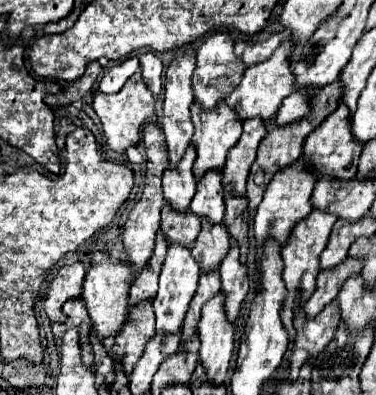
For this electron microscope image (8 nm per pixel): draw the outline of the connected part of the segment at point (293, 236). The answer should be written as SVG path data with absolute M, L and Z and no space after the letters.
M313 210L305 220L297 222L297 226L293 226L291 234L289 234L289 240L287 244L283 246L283 262L285 262L285 268L283 268L283 280L287 284L287 300L281 308L281 318L283 318L283 324L285 328L289 330L289 336L291 336L291 344L289 344L289 350L285 354L285 360L289 360L291 356L291 348L293 348L293 336L295 336L295 330L293 330L293 308L295 308L295 298L297 294L303 296L303 302L311 296L311 292L315 290L315 278L319 274L319 256L321 252L325 250L327 242L329 242L329 234L331 234L331 228L335 224L337 216L335 214L329 214L329 212L323 212L323 210Z

